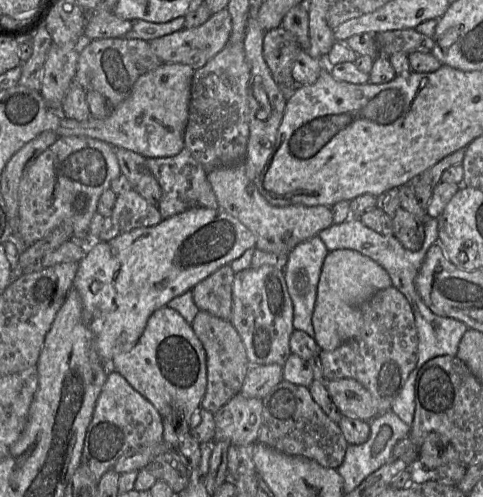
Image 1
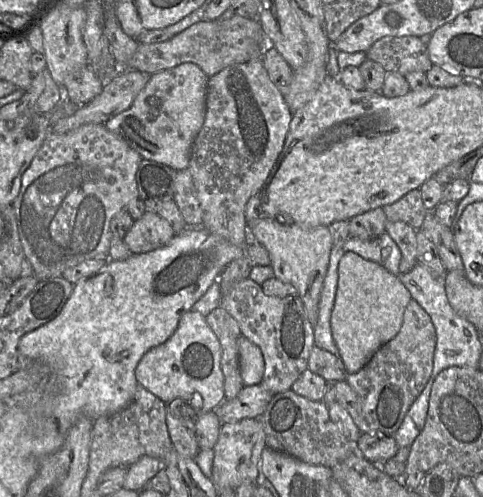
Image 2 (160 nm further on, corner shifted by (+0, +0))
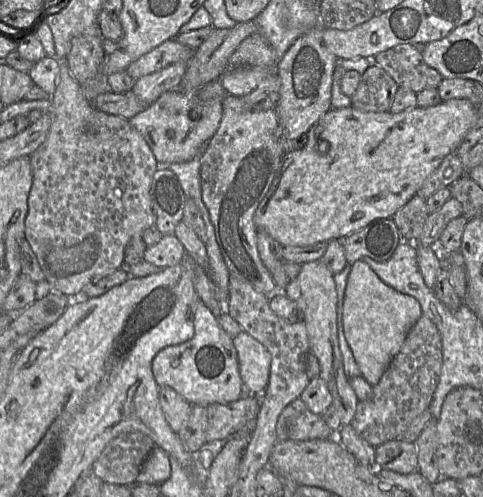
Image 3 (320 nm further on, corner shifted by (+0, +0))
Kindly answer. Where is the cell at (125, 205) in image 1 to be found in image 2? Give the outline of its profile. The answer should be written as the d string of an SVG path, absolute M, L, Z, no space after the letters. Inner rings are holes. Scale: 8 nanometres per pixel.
M145 211L122 241L133 254L143 254L167 245L175 234L165 219L155 212Z

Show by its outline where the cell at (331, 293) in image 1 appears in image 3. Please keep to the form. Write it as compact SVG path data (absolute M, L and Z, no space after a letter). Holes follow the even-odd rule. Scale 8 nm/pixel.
M362 260L351 265L343 302L343 328L346 340L354 355L362 377L372 386L376 385L400 351L410 329L423 315L419 301L413 296L400 293L385 284Z

